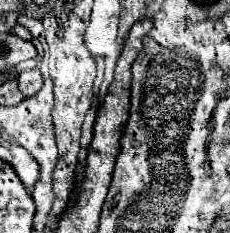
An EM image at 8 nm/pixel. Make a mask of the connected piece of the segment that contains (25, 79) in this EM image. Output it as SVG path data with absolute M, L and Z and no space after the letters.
M38 68L24 70L18 76L18 84L20 84L20 92L24 92L24 96L34 96L42 88L44 78L42 78L42 74L40 74Z

